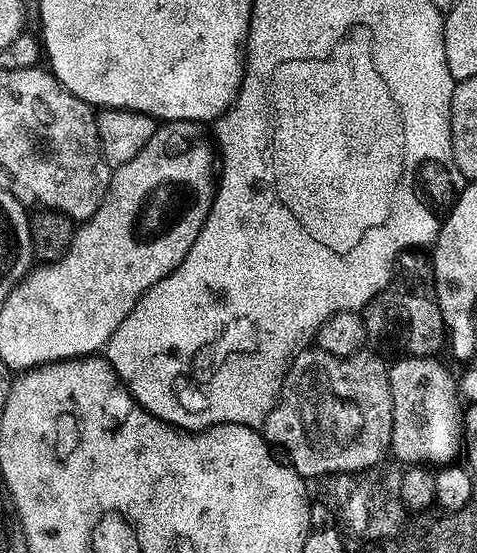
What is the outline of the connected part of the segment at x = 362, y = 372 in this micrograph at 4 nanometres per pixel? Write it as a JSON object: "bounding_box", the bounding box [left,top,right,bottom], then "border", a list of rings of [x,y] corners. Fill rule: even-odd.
{"bounding_box":[262,346,392,478],"border":[[[315,346],[305,348],[294,358],[276,409],[262,425],[264,439],[281,453],[284,451],[287,463],[305,478],[327,478],[338,472],[360,472],[363,468],[374,467],[389,455],[392,446],[392,395],[388,369],[386,360],[384,364],[383,358],[375,356],[371,350],[355,352],[353,356],[335,356]]]}

